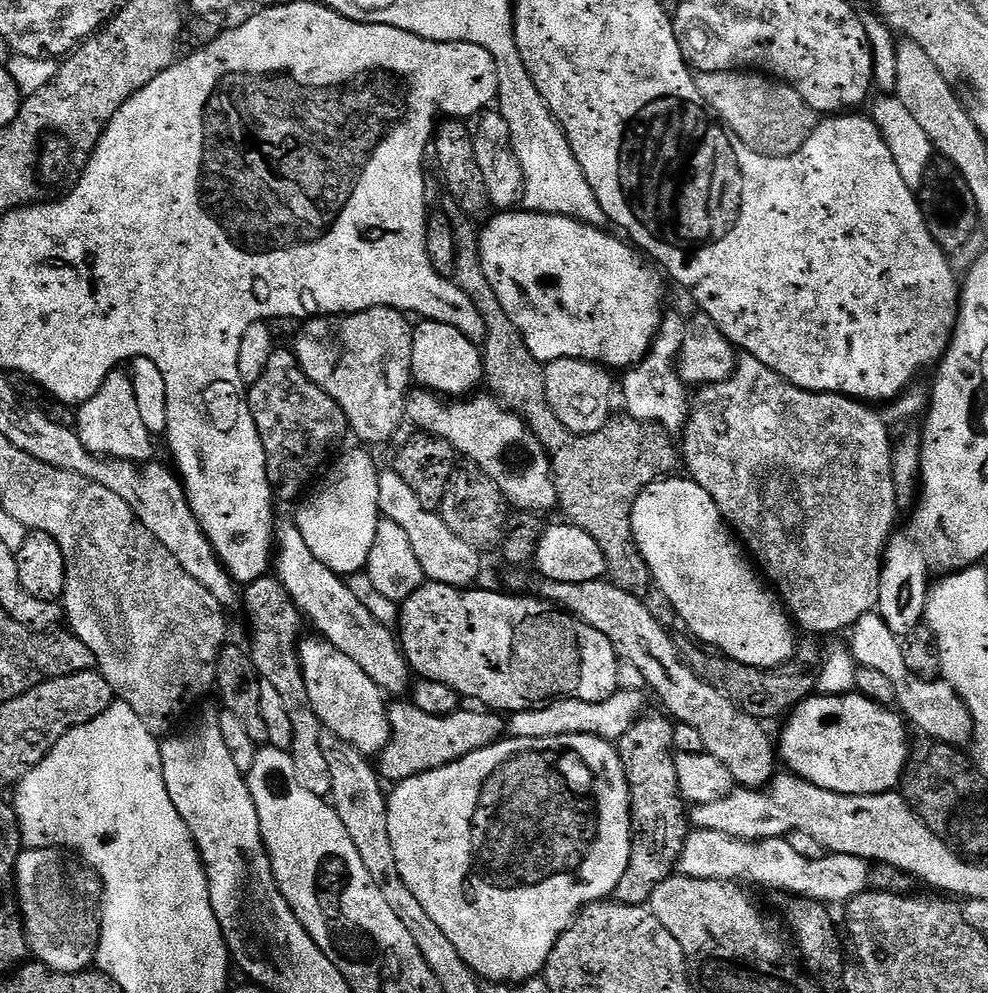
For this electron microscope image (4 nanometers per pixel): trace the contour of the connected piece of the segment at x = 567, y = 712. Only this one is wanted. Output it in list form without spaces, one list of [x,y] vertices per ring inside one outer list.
[[[618,690],[602,702],[582,702],[578,698],[553,700],[530,710],[513,712],[507,717],[506,732],[509,737],[550,738],[562,734],[590,734],[609,742],[619,742],[622,734],[634,726],[634,722],[645,715],[644,696],[640,692]]]

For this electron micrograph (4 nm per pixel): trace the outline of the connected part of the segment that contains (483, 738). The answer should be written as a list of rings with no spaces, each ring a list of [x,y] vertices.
[[[410,702],[393,703],[388,710],[391,739],[384,751],[379,753],[379,775],[385,781],[392,780],[391,782],[414,778],[418,774],[426,774],[430,770],[438,770],[450,762],[460,760],[474,750],[482,750],[495,744],[498,739],[496,731],[499,728],[501,731],[502,728],[502,720],[496,717],[499,715],[488,710],[464,711],[457,710],[449,716],[435,716],[422,714],[422,710],[418,710],[418,706]]]

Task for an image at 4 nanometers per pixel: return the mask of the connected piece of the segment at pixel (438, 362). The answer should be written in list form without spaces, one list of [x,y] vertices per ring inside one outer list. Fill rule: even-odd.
[[[421,319],[419,323],[412,329],[413,381],[421,389],[434,392],[441,398],[464,398],[475,393],[484,379],[481,349],[472,344],[466,334],[454,330],[454,326],[426,319]]]

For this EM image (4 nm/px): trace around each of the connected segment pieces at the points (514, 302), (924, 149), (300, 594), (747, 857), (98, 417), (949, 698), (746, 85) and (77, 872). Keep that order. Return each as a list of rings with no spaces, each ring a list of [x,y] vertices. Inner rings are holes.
[[[504,210],[496,215],[498,216],[494,217],[479,233],[482,270],[486,274],[490,286],[494,286],[494,294],[498,294],[498,302],[502,302],[502,310],[506,310],[510,322],[514,322],[514,326],[520,331],[520,336],[532,357],[541,362],[561,360],[562,358],[593,360],[594,363],[603,364],[609,370],[617,370],[616,368],[627,370],[632,365],[640,363],[640,359],[647,354],[648,347],[652,345],[652,339],[660,331],[662,313],[666,308],[664,284],[660,281],[661,273],[651,263],[644,264],[645,257],[631,243],[625,242],[623,239],[620,241],[618,237],[603,232],[605,229],[595,224],[584,224],[581,220],[574,218],[527,210]]]
[[[865,15],[862,22],[867,34],[869,48],[872,51],[873,83],[878,90],[880,88],[888,92],[888,96],[880,96],[876,100],[874,98],[871,101],[872,108],[868,112],[883,136],[883,140],[894,158],[895,166],[898,167],[898,172],[902,175],[903,182],[912,191],[917,191],[921,182],[924,181],[925,170],[931,164],[934,149],[929,138],[926,137],[925,130],[911,117],[910,110],[907,110],[906,106],[903,106],[901,100],[894,94],[890,94],[895,91],[897,82],[896,44],[891,29],[878,16],[872,18]]]
[[[288,522],[275,529],[274,540],[278,551],[274,556],[274,576],[280,581],[288,596],[300,609],[301,613],[317,628],[319,635],[328,643],[334,645],[350,662],[362,666],[366,678],[370,678],[380,687],[380,691],[392,698],[409,691],[410,669],[408,661],[393,631],[378,622],[373,615],[354,598],[347,583],[335,572],[331,572],[314,554],[310,554],[310,546],[302,539],[302,534],[296,529],[295,523]]]
[[[697,828],[689,831],[684,839],[681,854],[676,860],[675,871],[686,878],[699,880],[730,880],[743,885],[758,884],[762,888],[774,888],[778,892],[789,892],[792,898],[816,900],[825,906],[847,905],[858,894],[869,891],[868,884],[873,880],[880,890],[896,890],[901,886],[901,873],[880,866],[871,876],[869,861],[837,852],[818,858],[802,858],[786,838],[779,840],[739,840],[714,830]]]
[[[117,370],[110,373],[100,384],[94,398],[83,401],[79,408],[74,416],[74,430],[79,434],[82,446],[86,450],[93,452],[95,456],[106,456],[110,460],[128,460],[132,464],[139,465],[153,459],[152,440],[154,436],[146,430],[146,425],[142,423],[142,417],[138,414],[138,402],[134,399],[132,378],[127,371]]]
[[[873,610],[858,618],[858,622],[850,629],[850,635],[852,659],[860,668],[878,670],[878,674],[882,674],[890,682],[896,695],[895,707],[915,731],[917,728],[927,739],[943,744],[964,746],[969,743],[972,737],[972,715],[961,702],[960,696],[943,678],[923,680],[921,676],[910,674],[910,669],[902,659],[902,643],[890,630],[890,626],[886,626],[879,611]]]
[[[759,71],[696,72],[694,79],[701,101],[707,105],[710,112],[717,116],[715,119],[727,128],[743,147],[751,152],[757,152],[760,156],[773,156],[774,158],[792,156],[804,145],[806,138],[810,138],[813,128],[818,123],[817,113],[812,111],[812,107],[804,101],[802,94],[798,94],[798,90],[794,90],[783,80],[761,74]]]
[[[24,848],[16,858],[14,895],[20,909],[20,919],[24,923],[24,938],[28,943],[31,959],[55,972],[74,974],[85,971],[95,959],[100,918],[97,889],[94,884],[92,889],[91,882],[84,880],[85,869],[79,863],[71,864],[67,858],[69,859],[59,848]]]

